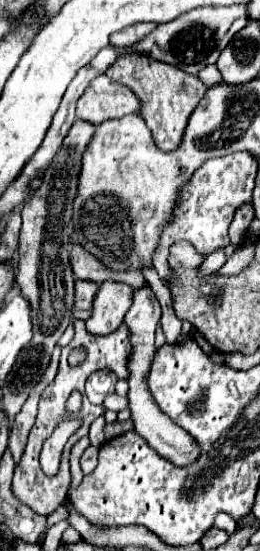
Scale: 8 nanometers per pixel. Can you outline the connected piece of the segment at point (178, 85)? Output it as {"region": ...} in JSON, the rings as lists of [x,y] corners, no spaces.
{"region":[[[121,56],[107,70],[107,76],[127,86],[141,100],[139,116],[147,122],[147,126],[153,132],[155,144],[159,144],[159,150],[163,152],[171,152],[179,148],[191,112],[201,102],[203,94],[209,90],[197,76],[191,76],[171,64],[163,64],[145,56]]]}

